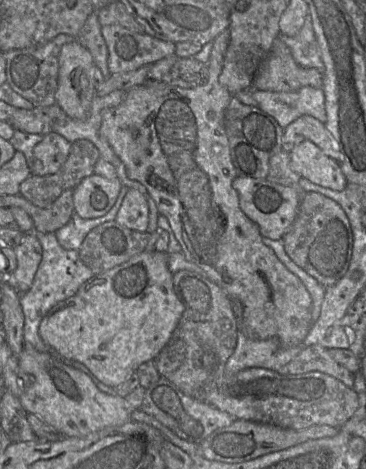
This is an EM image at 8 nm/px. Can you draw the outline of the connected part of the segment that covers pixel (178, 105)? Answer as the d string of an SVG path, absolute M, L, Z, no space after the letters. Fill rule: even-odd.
M229 29L212 42L205 84L182 89L167 86L137 86L126 91L123 101L102 112L101 137L111 146L125 166L127 176L141 183L155 201L181 247L186 260L197 265L204 275L243 305L241 329L255 339L277 339L283 346L302 346L311 329L312 299L301 280L264 244L259 227L240 208L232 182L238 176L231 160L225 130L225 111L232 94L219 82L229 44Z

